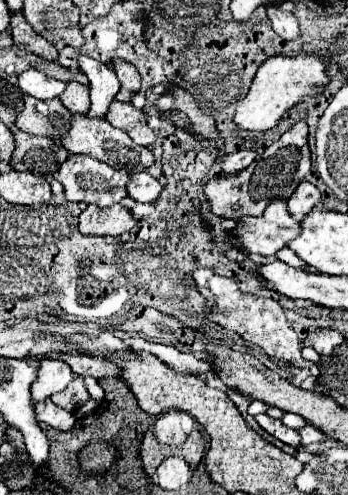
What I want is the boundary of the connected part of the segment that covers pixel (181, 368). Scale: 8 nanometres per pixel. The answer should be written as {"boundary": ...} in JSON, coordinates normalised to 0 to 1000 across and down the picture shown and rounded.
{"boundary":[[[368,683],[356,695],[379,707],[420,707],[454,719],[466,731],[477,731],[494,747],[506,752],[534,752],[534,756],[563,756],[563,752],[603,752],[603,731],[569,727],[552,715],[523,715],[494,699],[448,695],[448,691],[420,691],[408,683]]]}

